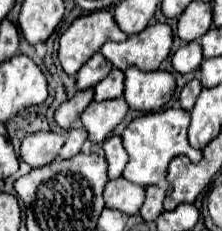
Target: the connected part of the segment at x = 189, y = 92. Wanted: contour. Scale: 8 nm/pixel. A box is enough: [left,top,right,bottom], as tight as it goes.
[180,80,202,112]

